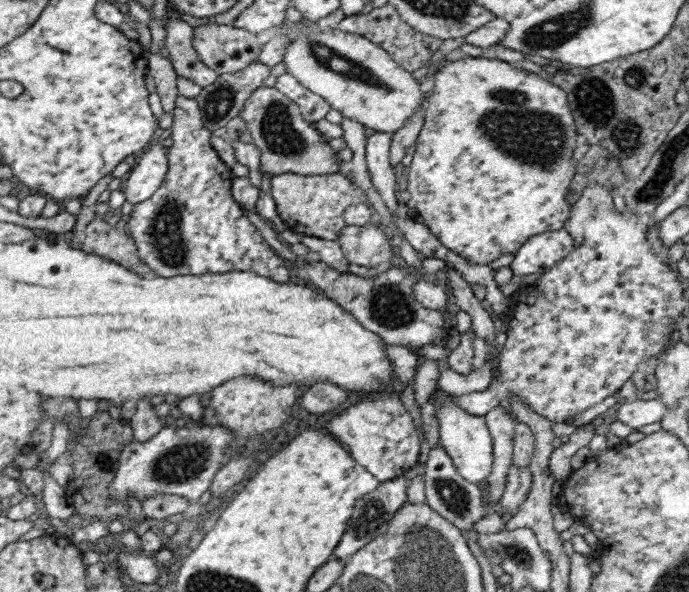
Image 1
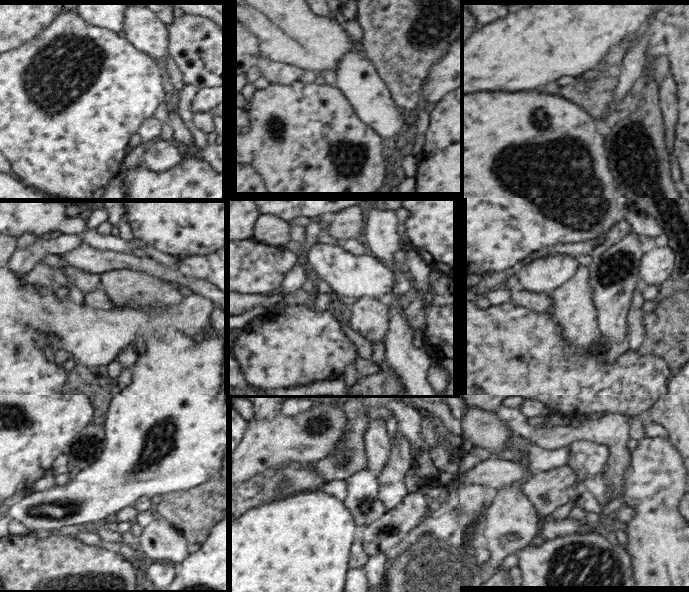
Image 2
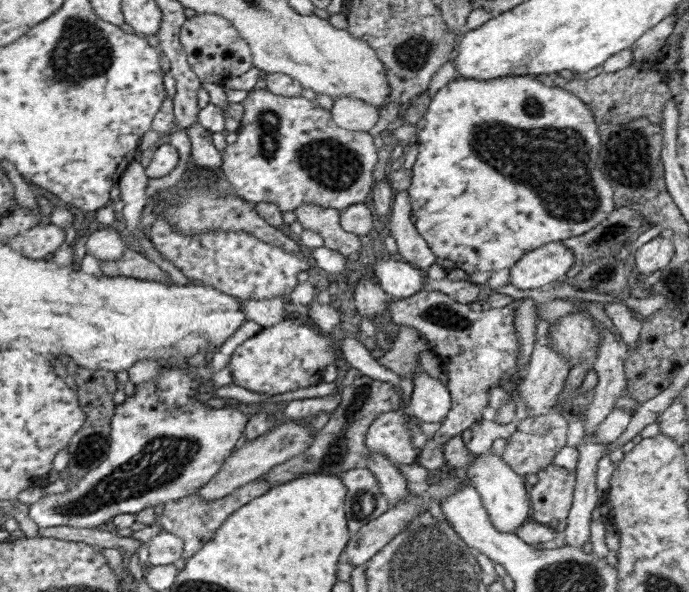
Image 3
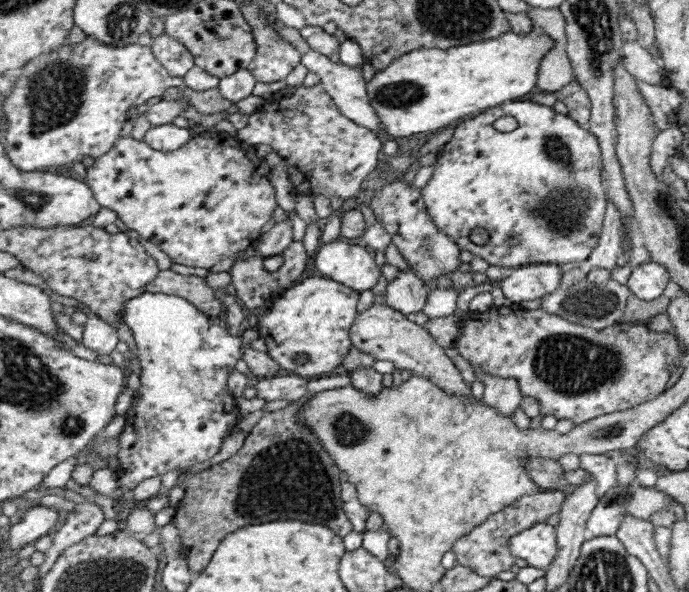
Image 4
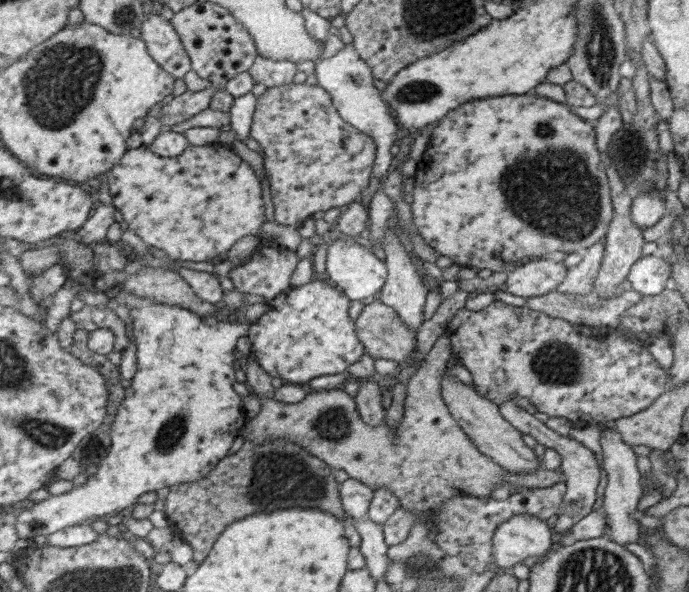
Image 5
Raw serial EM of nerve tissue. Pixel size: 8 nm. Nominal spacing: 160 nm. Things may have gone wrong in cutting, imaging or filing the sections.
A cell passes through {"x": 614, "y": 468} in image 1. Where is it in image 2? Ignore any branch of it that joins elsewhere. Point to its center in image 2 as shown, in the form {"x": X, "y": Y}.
{"x": 667, "y": 555}

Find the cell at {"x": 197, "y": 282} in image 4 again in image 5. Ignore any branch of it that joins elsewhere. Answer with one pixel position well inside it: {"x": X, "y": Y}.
{"x": 167, "y": 286}

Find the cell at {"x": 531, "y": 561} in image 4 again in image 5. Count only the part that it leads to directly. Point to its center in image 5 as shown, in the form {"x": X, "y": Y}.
{"x": 523, "y": 536}

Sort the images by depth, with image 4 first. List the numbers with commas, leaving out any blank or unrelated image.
4, 5, 2, 3, 1

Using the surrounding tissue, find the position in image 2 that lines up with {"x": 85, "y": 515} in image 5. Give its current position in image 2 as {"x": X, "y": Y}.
{"x": 80, "y": 513}

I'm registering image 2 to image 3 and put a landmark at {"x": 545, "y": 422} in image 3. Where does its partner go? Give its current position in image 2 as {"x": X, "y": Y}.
{"x": 545, "y": 416}

